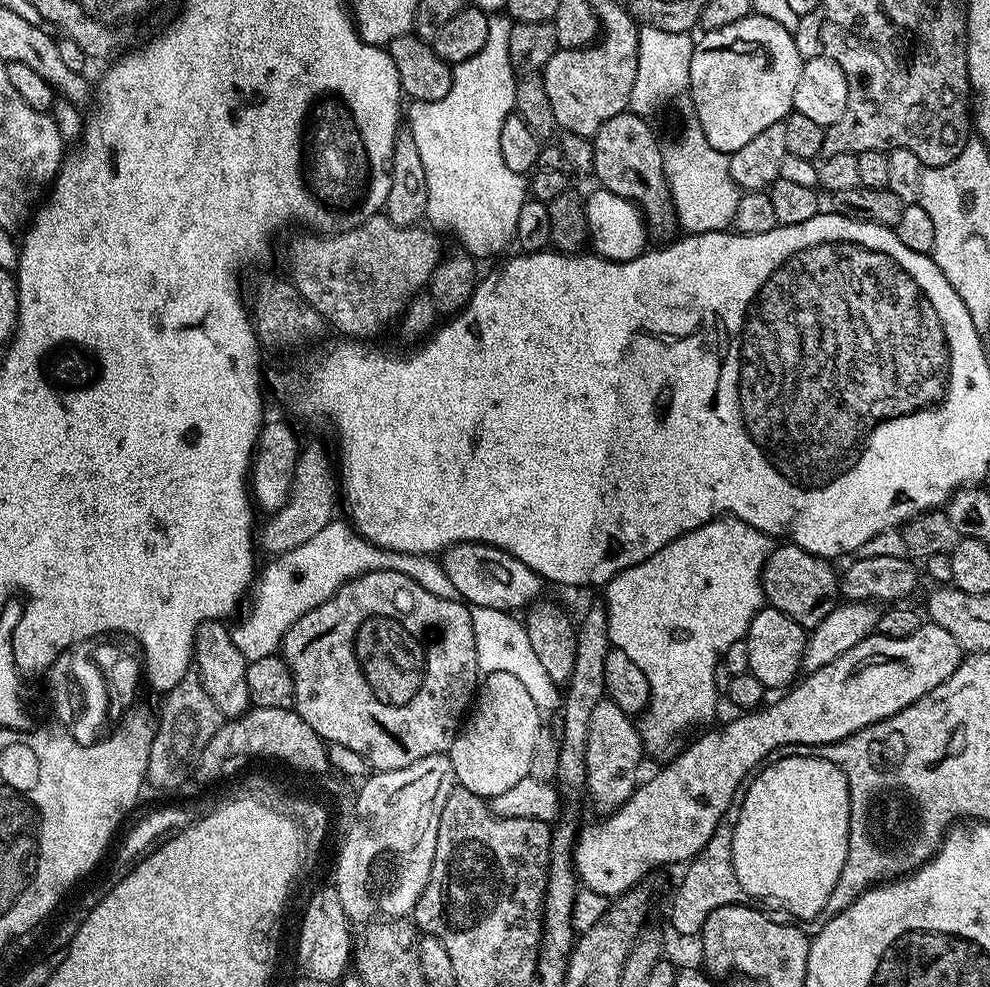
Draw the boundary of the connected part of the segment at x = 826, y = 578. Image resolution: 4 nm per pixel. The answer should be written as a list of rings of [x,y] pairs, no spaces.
[[[784,542],[781,546],[773,547],[764,564],[764,573],[760,576],[760,585],[764,588],[765,601],[771,607],[782,610],[798,626],[811,630],[841,603],[840,578],[837,569],[832,569],[831,559],[816,556],[805,548],[800,548],[791,542]]]

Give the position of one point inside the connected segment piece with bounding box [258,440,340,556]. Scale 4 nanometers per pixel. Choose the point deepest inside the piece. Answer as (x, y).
(311, 505)

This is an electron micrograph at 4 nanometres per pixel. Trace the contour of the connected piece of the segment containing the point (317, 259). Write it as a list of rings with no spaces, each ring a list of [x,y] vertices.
[[[377,214],[348,232],[312,234],[309,240],[300,236],[288,248],[291,283],[296,285],[301,298],[315,306],[325,325],[332,327],[333,324],[341,332],[341,337],[376,336],[387,324],[395,325],[399,321],[409,298],[432,279],[432,272],[442,259],[442,251],[439,242],[431,234],[427,227],[403,228],[390,222],[388,216]]]

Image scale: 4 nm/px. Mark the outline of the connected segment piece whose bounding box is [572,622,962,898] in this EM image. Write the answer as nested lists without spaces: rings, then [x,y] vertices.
[[[931,622],[921,623],[918,631],[910,634],[910,638],[886,638],[879,634],[868,636],[862,642],[858,642],[854,650],[846,650],[842,658],[834,658],[830,666],[822,666],[822,670],[807,673],[795,686],[777,695],[780,697],[772,705],[769,703],[767,706],[745,711],[737,715],[740,716],[737,720],[698,737],[685,752],[678,753],[661,772],[654,773],[645,784],[643,781],[621,808],[607,813],[601,824],[596,824],[593,828],[581,827],[572,853],[574,871],[579,883],[598,894],[615,898],[635,888],[645,879],[644,875],[654,871],[659,864],[683,865],[691,861],[692,857],[700,853],[702,846],[710,842],[720,819],[729,815],[731,808],[728,807],[731,806],[732,799],[733,804],[737,799],[741,785],[769,757],[779,753],[782,746],[833,744],[866,726],[885,720],[888,716],[901,712],[930,690],[934,690],[934,686],[946,682],[946,678],[954,674],[961,659],[960,643],[948,631],[942,630],[942,626]]]

